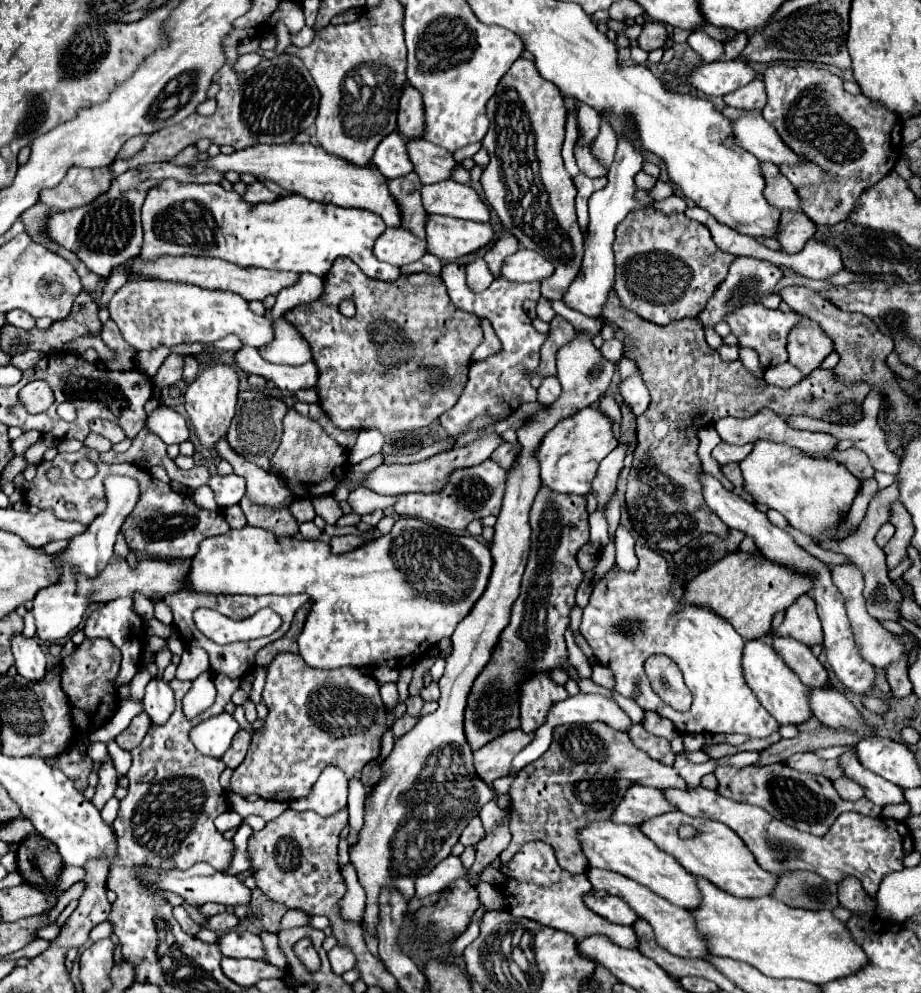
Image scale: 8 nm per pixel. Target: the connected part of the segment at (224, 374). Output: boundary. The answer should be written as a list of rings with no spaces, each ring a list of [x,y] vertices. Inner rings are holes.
[[[214,365],[200,373],[186,389],[186,413],[192,421],[192,429],[200,439],[200,445],[206,449],[214,449],[220,439],[226,437],[228,425],[232,423],[236,411],[236,395],[238,395],[238,373],[232,367]]]

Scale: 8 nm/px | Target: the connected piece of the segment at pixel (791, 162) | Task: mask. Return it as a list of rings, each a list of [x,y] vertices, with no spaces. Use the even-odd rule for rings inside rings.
[[[746,115],[746,117],[736,119],[734,137],[746,151],[756,155],[760,161],[770,161],[778,167],[782,167],[782,165],[796,167],[800,163],[808,163],[806,157],[792,153],[792,149],[788,149],[788,145],[784,145],[780,135],[772,129],[772,125],[768,125],[764,121],[762,115],[758,115],[758,117]]]

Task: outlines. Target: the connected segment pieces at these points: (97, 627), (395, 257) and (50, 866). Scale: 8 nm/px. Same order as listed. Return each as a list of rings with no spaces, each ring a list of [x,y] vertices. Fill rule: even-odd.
[[[118,597],[118,599],[112,599],[112,601],[96,607],[90,613],[90,617],[86,619],[84,633],[86,633],[86,637],[102,637],[102,639],[108,639],[108,641],[112,641],[122,651],[122,667],[120,667],[120,673],[116,677],[116,687],[132,681],[132,677],[136,675],[136,671],[140,667],[140,657],[142,657],[144,639],[146,639],[144,621],[134,611],[132,599],[130,597]]]
[[[388,227],[374,245],[374,255],[378,261],[390,263],[394,267],[408,265],[420,259],[426,251],[426,241],[408,233],[406,229]]]
[[[36,831],[28,833],[18,847],[18,873],[24,883],[36,885],[48,893],[48,901],[52,901],[52,909],[58,903],[60,891],[56,891],[54,883],[60,879],[64,871],[64,861],[56,851],[56,845],[46,837],[40,837]]]

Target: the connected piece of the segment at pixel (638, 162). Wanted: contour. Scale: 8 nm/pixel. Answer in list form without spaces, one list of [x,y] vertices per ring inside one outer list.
[[[628,139],[618,141],[614,163],[608,171],[608,184],[605,188],[596,191],[588,200],[589,224],[586,243],[584,243],[584,261],[582,271],[576,277],[576,281],[570,285],[568,293],[564,295],[564,303],[588,317],[598,317],[602,313],[602,305],[606,301],[608,291],[614,285],[614,229],[616,225],[634,209],[642,209],[644,205],[634,197],[636,185],[634,175],[642,169],[642,155],[634,149],[634,145]]]

